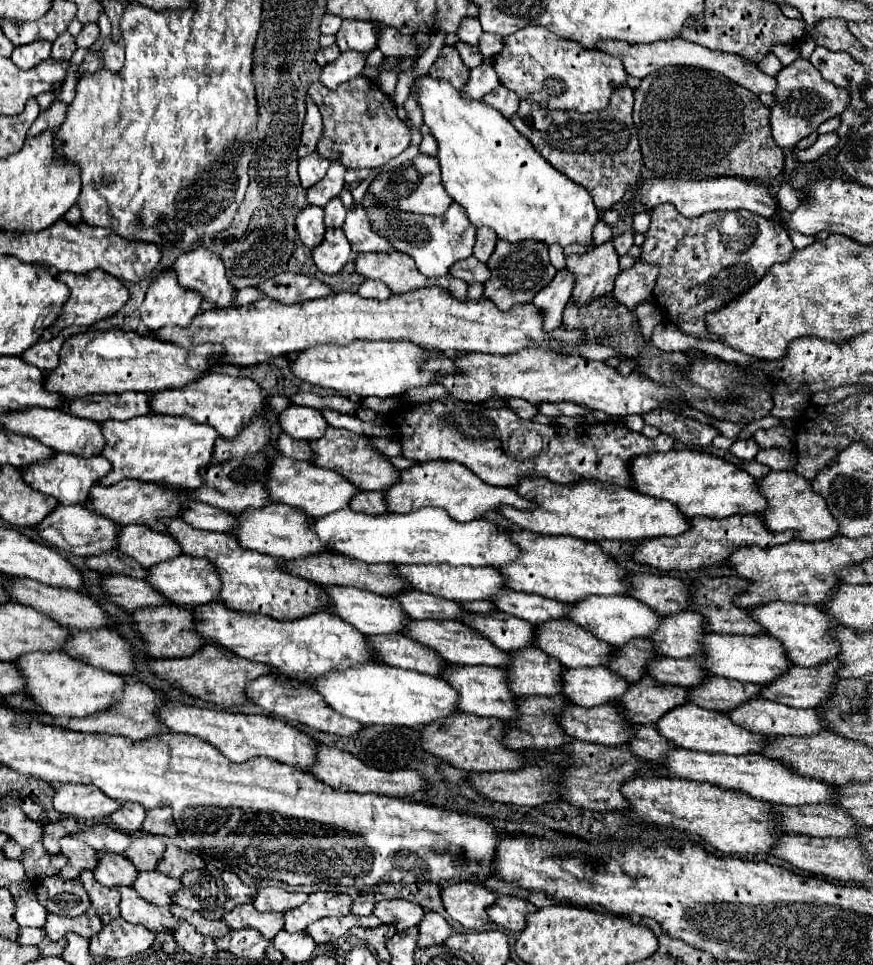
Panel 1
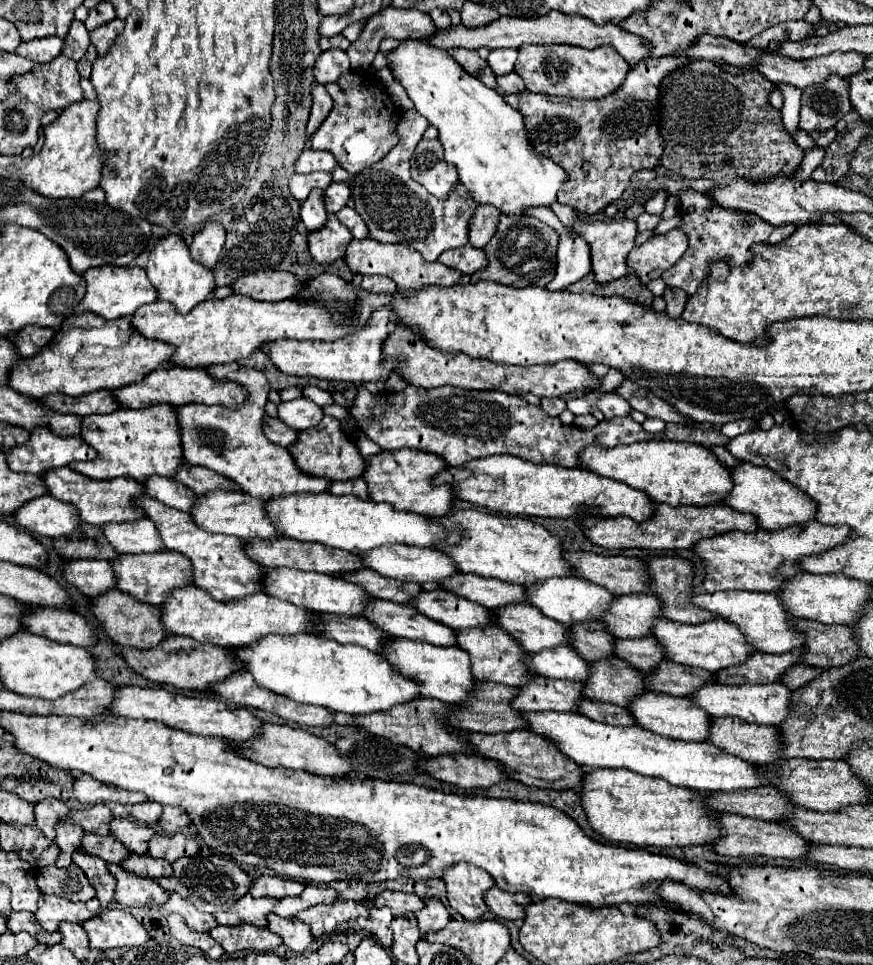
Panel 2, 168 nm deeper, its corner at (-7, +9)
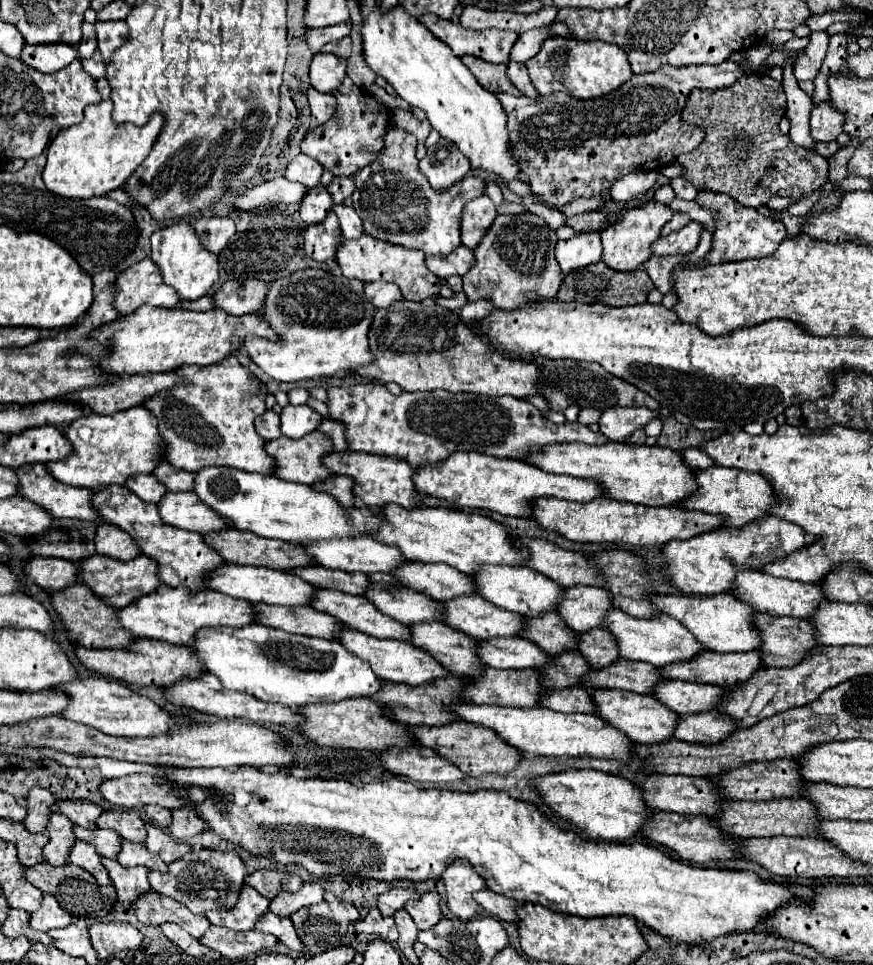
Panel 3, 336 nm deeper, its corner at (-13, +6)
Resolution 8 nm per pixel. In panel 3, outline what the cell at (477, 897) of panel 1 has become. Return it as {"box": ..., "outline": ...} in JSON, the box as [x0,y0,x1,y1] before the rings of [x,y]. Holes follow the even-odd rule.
{"box":[442,860,486,920],"outline":[[[466,860],[452,862],[442,872],[442,882],[446,886],[450,912],[460,920],[474,918],[478,904],[474,902],[472,894],[486,888],[486,882],[478,874],[474,874],[474,868]]]}

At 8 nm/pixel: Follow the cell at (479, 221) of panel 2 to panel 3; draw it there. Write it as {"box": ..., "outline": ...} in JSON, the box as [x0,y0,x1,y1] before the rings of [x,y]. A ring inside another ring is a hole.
{"box":[460,196,498,250],"outline":[[[480,196],[466,202],[462,210],[462,222],[460,222],[462,244],[472,250],[486,234],[486,230],[492,226],[496,216],[498,216],[496,206],[488,196]]]}

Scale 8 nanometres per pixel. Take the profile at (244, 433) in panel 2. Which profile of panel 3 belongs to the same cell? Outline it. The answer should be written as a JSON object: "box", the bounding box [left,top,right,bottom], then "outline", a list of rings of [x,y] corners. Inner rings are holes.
{"box":[142,356,274,474],"outline":[[[234,356],[214,366],[180,366],[174,372],[182,378],[182,384],[142,402],[158,418],[158,430],[166,442],[162,458],[188,472],[198,472],[204,466],[232,466],[244,472],[272,474],[274,460],[266,454],[264,440],[254,430],[256,416],[266,412],[266,386]]]}

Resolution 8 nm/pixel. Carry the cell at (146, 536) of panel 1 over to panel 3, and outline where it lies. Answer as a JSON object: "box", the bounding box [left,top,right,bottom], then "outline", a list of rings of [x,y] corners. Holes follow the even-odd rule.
{"box":[96,524,138,562],"outline":[[[100,524],[96,528],[96,552],[120,562],[126,562],[134,556],[138,556],[138,546],[132,542],[132,538],[128,534],[124,534],[122,530],[118,530],[116,526],[110,524]]]}

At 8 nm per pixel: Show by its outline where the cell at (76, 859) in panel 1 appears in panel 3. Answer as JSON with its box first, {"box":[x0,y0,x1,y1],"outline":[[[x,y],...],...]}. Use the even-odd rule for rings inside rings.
{"box":[42,814,74,866],"outline":[[[50,814],[46,832],[48,832],[48,844],[42,848],[42,854],[48,864],[52,866],[62,866],[68,858],[70,846],[74,844],[74,832],[72,832],[72,822],[64,814]]]}

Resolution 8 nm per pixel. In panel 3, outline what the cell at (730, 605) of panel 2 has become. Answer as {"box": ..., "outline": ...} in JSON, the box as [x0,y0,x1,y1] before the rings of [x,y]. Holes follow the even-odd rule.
{"box":[650,594,760,652],"outline":[[[652,594],[650,602],[656,610],[662,614],[668,614],[682,622],[694,634],[698,644],[706,650],[712,652],[748,652],[756,650],[760,646],[758,630],[754,628],[750,614],[754,610],[748,604],[742,604],[736,600],[732,594],[714,594],[714,596],[662,596],[662,594]]]}

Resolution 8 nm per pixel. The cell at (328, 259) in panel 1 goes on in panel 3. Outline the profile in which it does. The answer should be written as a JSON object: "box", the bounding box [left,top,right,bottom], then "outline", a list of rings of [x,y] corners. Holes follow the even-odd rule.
{"box":[304,212,342,262],"outline":[[[330,212],[322,222],[310,224],[304,230],[304,252],[316,262],[328,262],[336,256],[342,232],[336,214]]]}

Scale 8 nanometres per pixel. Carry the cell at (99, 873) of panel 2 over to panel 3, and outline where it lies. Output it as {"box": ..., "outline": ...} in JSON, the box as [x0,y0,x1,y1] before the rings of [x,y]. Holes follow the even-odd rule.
{"box":[68,840,110,886],"outline":[[[76,840],[74,846],[70,848],[70,854],[68,854],[68,862],[70,864],[76,864],[84,870],[88,870],[100,886],[108,886],[110,884],[110,878],[106,874],[106,868],[102,866],[100,862],[100,856],[96,854],[94,850],[94,844],[90,842],[82,842],[82,840]]]}

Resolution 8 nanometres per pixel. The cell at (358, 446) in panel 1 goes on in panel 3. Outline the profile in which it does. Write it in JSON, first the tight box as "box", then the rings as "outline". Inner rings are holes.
{"box":[264,430,334,484],"outline":[[[318,430],[298,440],[280,436],[264,444],[264,448],[266,454],[274,458],[274,476],[280,480],[316,484],[332,476],[332,472],[322,466],[322,456],[334,448],[330,438],[320,434]]]}

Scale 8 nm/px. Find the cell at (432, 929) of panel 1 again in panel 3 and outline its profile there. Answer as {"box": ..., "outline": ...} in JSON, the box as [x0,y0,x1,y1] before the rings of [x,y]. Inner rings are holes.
{"box":[404,892,442,930],"outline":[[[426,892],[418,900],[406,902],[404,910],[412,916],[412,920],[416,922],[416,926],[420,930],[428,930],[430,926],[434,926],[442,918],[438,902],[440,902],[438,892]]]}

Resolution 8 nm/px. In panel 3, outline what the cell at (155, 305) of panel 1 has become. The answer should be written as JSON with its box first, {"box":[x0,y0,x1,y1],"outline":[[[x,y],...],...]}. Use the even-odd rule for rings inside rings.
{"box":[152,222,218,300],"outline":[[[176,222],[152,234],[152,260],[160,266],[164,282],[176,288],[182,300],[202,298],[218,280],[218,258],[200,244],[196,230],[186,222]]]}

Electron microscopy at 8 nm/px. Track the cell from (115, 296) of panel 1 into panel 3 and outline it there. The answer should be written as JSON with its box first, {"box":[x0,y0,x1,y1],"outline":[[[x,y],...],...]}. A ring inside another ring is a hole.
{"box":[116,258,180,314],"outline":[[[150,258],[134,264],[126,272],[116,278],[116,310],[124,314],[132,314],[142,304],[158,306],[158,308],[176,308],[180,298],[172,286],[162,282],[162,274],[158,266]]]}

